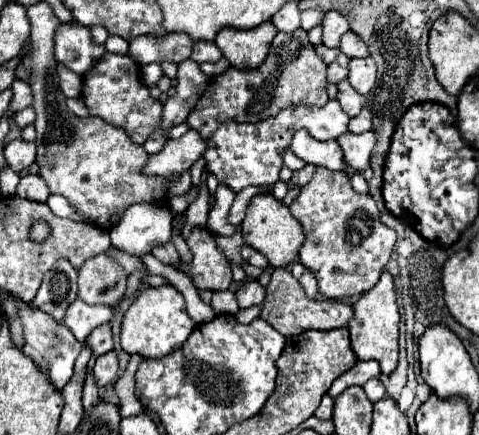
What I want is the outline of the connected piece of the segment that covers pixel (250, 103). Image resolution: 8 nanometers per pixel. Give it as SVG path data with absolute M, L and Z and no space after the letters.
M296 29L294 33L278 33L274 37L268 59L260 69L240 71L230 67L222 75L214 77L194 111L188 115L188 125L198 129L204 139L210 139L210 133L226 121L258 123L288 107L322 107L326 103L326 63L310 45L308 33L304 29Z

